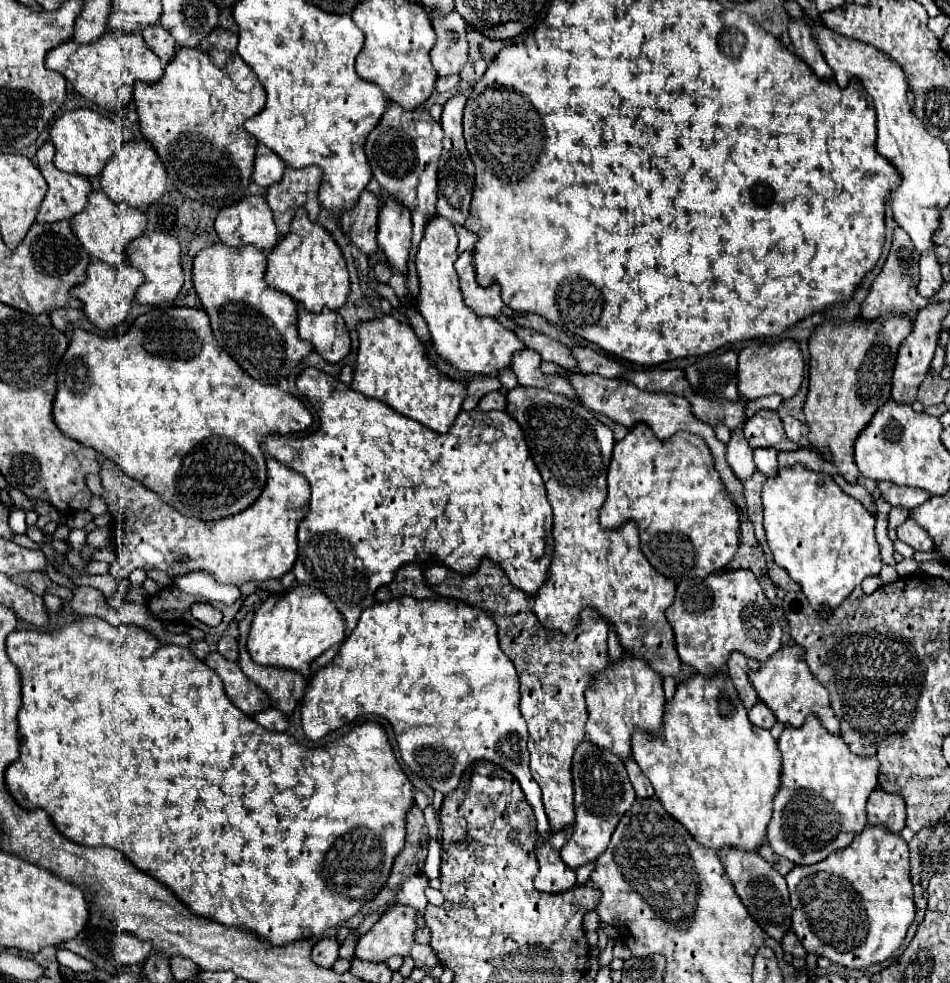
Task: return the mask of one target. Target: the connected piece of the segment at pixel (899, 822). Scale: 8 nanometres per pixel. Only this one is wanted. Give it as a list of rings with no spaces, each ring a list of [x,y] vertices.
[[[877,788],[867,800],[867,822],[871,826],[885,826],[889,832],[905,828],[905,802],[899,794],[889,794]]]

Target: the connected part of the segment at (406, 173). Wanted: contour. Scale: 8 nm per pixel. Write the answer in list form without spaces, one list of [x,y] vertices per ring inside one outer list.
[[[389,104],[387,112],[383,114],[379,126],[369,134],[365,152],[369,156],[373,178],[381,184],[381,188],[395,196],[401,204],[405,204],[413,216],[413,244],[407,260],[407,288],[413,304],[417,306],[417,294],[419,294],[419,278],[415,270],[415,254],[419,248],[419,242],[423,238],[425,226],[431,218],[437,216],[435,202],[437,202],[437,160],[441,156],[441,140],[443,130],[441,124],[437,124],[429,112],[425,110],[403,110],[397,104]]]

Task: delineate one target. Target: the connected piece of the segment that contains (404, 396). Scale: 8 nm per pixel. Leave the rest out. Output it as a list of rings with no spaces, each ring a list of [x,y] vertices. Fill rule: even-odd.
[[[393,316],[361,322],[357,326],[357,332],[359,354],[351,388],[363,396],[385,402],[395,412],[417,420],[433,432],[449,432],[453,420],[461,412],[461,404],[467,394],[465,384],[441,376],[439,370],[427,362],[425,350],[421,348],[423,344],[413,328],[405,322],[395,320]]]

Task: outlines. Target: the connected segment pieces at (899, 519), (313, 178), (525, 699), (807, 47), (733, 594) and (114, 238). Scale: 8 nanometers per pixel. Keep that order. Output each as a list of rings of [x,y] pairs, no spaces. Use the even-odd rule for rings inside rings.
[[[891,508],[888,516],[888,536],[892,541],[897,540],[896,528],[899,524],[903,524],[907,520],[907,510],[901,508]]]
[[[307,166],[301,170],[285,168],[283,180],[267,188],[267,204],[273,210],[279,236],[289,232],[291,218],[297,208],[305,208],[309,220],[317,220],[321,204],[317,200],[317,188],[321,184],[321,170]]]
[[[483,560],[481,568],[471,574],[471,576],[455,576],[459,580],[463,580],[463,586],[469,590],[451,590],[447,586],[451,584],[443,584],[445,588],[437,590],[433,588],[439,596],[445,598],[455,598],[461,600],[465,604],[477,606],[481,608],[485,614],[489,614],[497,628],[499,628],[499,644],[501,650],[509,656],[509,660],[513,662],[517,674],[519,674],[519,682],[521,682],[521,714],[525,718],[525,722],[529,724],[529,766],[531,766],[531,774],[537,780],[539,788],[541,788],[541,802],[545,806],[549,824],[551,824],[551,832],[559,832],[561,828],[573,826],[575,824],[575,812],[573,812],[573,778],[571,778],[571,760],[573,760],[573,752],[577,748],[577,744],[581,744],[585,740],[585,722],[587,722],[587,706],[585,706],[585,692],[591,686],[593,676],[605,672],[611,666],[609,654],[607,654],[607,632],[609,632],[609,624],[591,608],[585,608],[581,612],[581,622],[577,626],[577,632],[571,634],[561,634],[561,632],[551,632],[547,628],[543,628],[537,620],[537,616],[531,610],[531,602],[527,602],[527,596],[521,594],[521,590],[517,590],[515,586],[511,586],[509,578],[505,576],[505,572],[491,560]]]
[[[789,22],[789,36],[793,42],[793,52],[805,60],[805,64],[809,64],[809,68],[815,72],[815,76],[821,78],[831,78],[833,70],[825,64],[825,58],[821,54],[821,50],[817,48],[811,30],[807,28],[805,22]]]
[[[749,570],[719,572],[703,580],[679,582],[675,602],[667,610],[667,620],[673,626],[683,664],[703,676],[717,674],[727,664],[731,652],[741,652],[747,658],[765,662],[781,648],[783,632],[779,620],[773,618],[773,608]]]
[[[99,190],[99,192],[91,192],[85,210],[75,214],[69,220],[69,224],[71,224],[73,234],[77,236],[77,240],[81,242],[81,246],[85,248],[85,252],[89,256],[93,256],[93,258],[97,258],[109,266],[121,266],[127,262],[127,256],[125,256],[127,244],[143,234],[147,218],[137,208],[115,204],[105,192]]]

